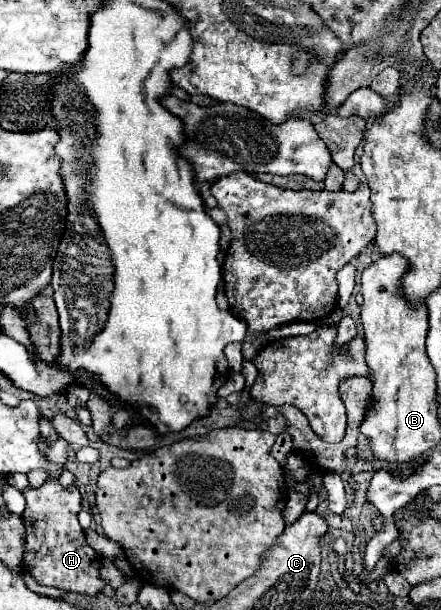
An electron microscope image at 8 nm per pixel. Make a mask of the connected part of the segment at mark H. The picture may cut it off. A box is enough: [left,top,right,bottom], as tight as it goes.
[22,476,104,594]

